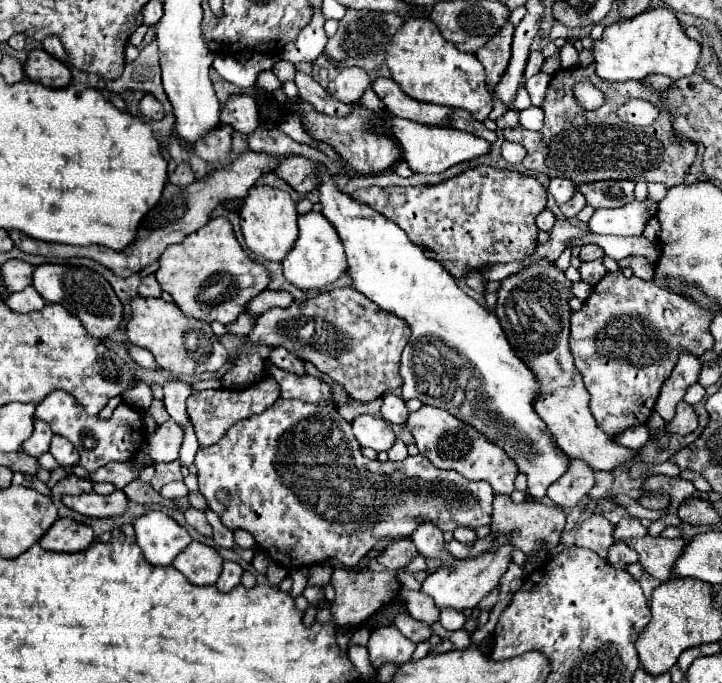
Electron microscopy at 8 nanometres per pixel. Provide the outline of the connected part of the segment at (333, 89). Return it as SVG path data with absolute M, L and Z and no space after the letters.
M350 67L350 69L340 71L336 75L336 79L332 79L328 83L326 91L334 99L352 105L352 103L356 103L364 95L364 91L370 87L370 83L372 83L372 79L370 79L370 75L364 69Z

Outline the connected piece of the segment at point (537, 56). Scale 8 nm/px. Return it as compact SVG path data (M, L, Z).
M532 51L530 57L528 57L528 63L526 63L526 71L524 71L524 77L530 79L532 75L540 73L542 71L542 63L544 63L544 55L540 51Z

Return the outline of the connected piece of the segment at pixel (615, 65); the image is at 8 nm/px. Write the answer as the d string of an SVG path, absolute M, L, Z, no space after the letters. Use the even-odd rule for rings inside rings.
M668 7L648 9L634 19L612 23L604 29L602 39L594 41L596 73L606 81L642 79L648 73L660 73L676 81L696 71L700 53L700 43L686 35L678 17Z

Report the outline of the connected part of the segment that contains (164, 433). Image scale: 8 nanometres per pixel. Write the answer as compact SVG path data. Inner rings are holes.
M168 419L152 433L152 441L146 439L142 443L140 453L146 453L146 457L150 457L150 461L156 465L170 463L178 459L180 443L182 443L182 429L174 421Z

